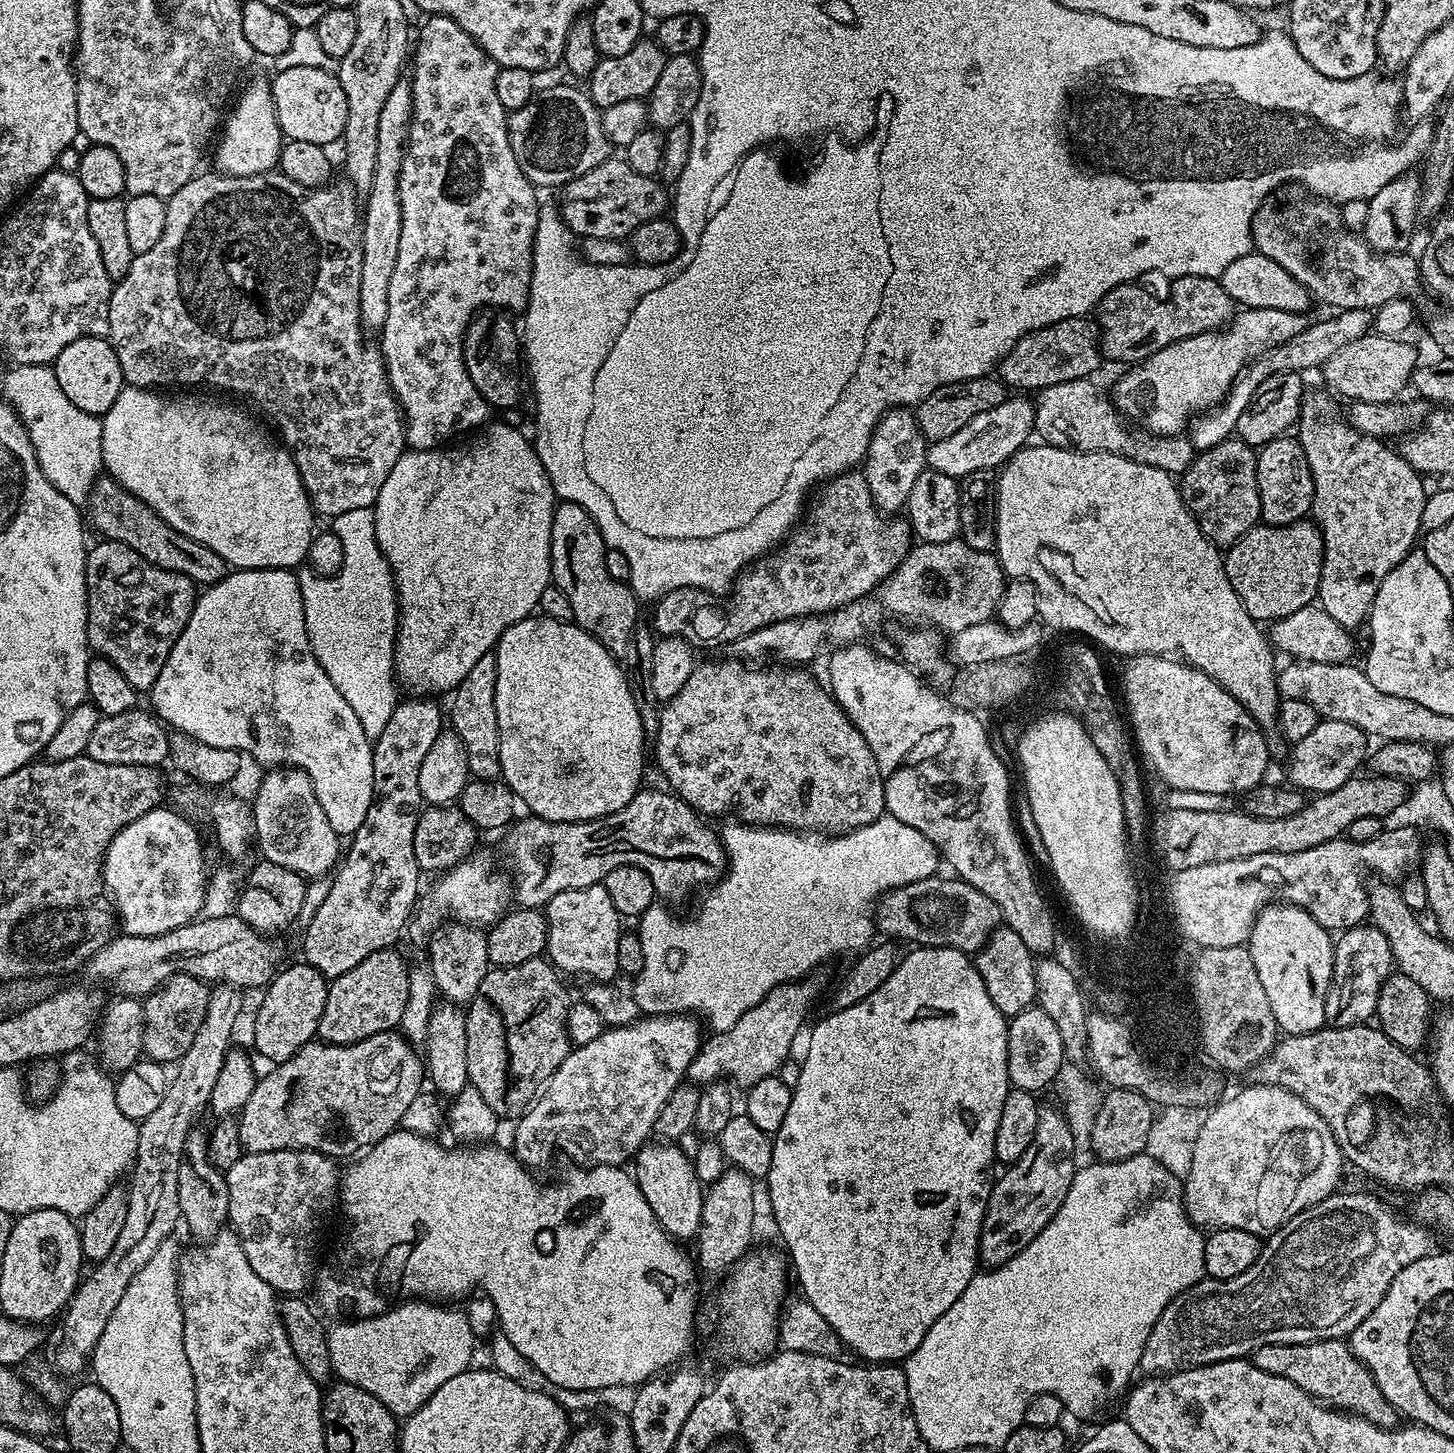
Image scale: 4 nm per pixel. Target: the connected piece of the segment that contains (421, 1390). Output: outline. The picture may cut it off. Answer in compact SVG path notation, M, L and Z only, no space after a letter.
M416 1298L404 1303L408 1304L397 1303L378 1316L348 1318L345 1324L336 1324L327 1329L333 1373L343 1383L358 1386L366 1390L366 1394L374 1394L374 1398L378 1398L378 1402L382 1402L382 1406L389 1408L397 1418L407 1418L414 1410L421 1408L430 1394L434 1394L438 1386L450 1382L454 1374L469 1371L473 1363L472 1351L478 1344L477 1336L470 1330L467 1315L461 1309L459 1312L456 1306L441 1306Z

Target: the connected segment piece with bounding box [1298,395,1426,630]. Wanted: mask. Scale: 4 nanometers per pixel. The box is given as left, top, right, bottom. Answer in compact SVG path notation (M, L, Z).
M1309 395L1304 401L1304 405L1300 408L1300 419L1298 421L1298 439L1302 450L1306 454L1306 462L1310 462L1310 474L1314 478L1314 502L1312 503L1311 519L1322 534L1322 542L1324 543L1324 557L1322 558L1322 570L1320 571L1320 585L1316 591L1318 597L1318 606L1322 610L1326 610L1326 614L1330 614L1330 618L1334 618L1334 622L1338 622L1338 626L1349 630L1356 630L1361 623L1367 621L1368 613L1372 611L1372 603L1378 594L1378 586L1382 586L1382 578L1386 578L1386 574L1390 574L1390 570L1394 570L1394 566L1398 566L1398 562L1402 562L1402 558L1406 558L1408 553L1413 551L1415 542L1421 535L1422 527L1420 523L1424 520L1424 503L1426 497L1424 494L1424 476L1410 467L1406 462L1406 458L1401 456L1395 447L1387 448L1384 442L1381 442L1374 436L1359 432L1351 427L1347 419L1338 417L1332 413L1332 404L1324 396Z

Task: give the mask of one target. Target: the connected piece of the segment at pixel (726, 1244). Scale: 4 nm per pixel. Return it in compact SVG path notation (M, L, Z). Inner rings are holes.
M729 1167L713 1184L707 1185L702 1202L700 1231L694 1237L698 1268L703 1275L705 1272L708 1276L723 1277L737 1262L744 1259L753 1247L752 1227L756 1224L756 1192L752 1189L752 1184L753 1177L742 1170Z

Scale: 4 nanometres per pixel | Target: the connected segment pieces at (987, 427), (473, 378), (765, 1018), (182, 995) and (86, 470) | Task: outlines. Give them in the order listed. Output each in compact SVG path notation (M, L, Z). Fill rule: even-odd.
M1020 394L1013 396L1016 396L1013 400L1012 397L1005 398L998 406L994 406L994 410L985 410L975 418L970 418L970 422L966 422L962 430L950 434L950 438L931 441L927 445L927 467L963 478L975 472L996 470L1007 464L1013 454L1029 443L1036 427L1035 403Z
M484 310L472 317L468 329L464 332L464 365L470 374L470 382L478 386L478 394L493 409L512 408L520 400L520 372L522 376L522 340L518 328L507 320L507 315L497 314L492 310Z
M812 978L791 980L774 986L758 1006L750 1006L734 1026L725 1032L712 1032L701 1043L694 1062L690 1062L687 1079L697 1086L715 1084L721 1078L733 1082L737 1080L743 1086L762 1082L762 1078L779 1073L782 1062L793 1055L792 1043L804 1024L804 1015L808 1007L816 1000L820 992Z
M180 974L171 976L167 984L143 997L144 1005L144 1050L143 1055L157 1064L175 1065L190 1050L202 1018L206 1018L208 1005L207 983L195 980L193 976Z
M18 364L9 369L4 376L2 396L24 423L24 429L28 432L30 442L34 446L34 454L38 458L38 466L42 466L42 474L50 478L50 486L54 486L58 494L70 498L70 502L74 502L77 506L87 505L88 495L101 475L104 462L102 458L103 419L94 414L86 414L86 410L78 410L78 406L74 406L74 402L66 398L66 393L62 391L62 385L56 377L55 367L46 364Z

